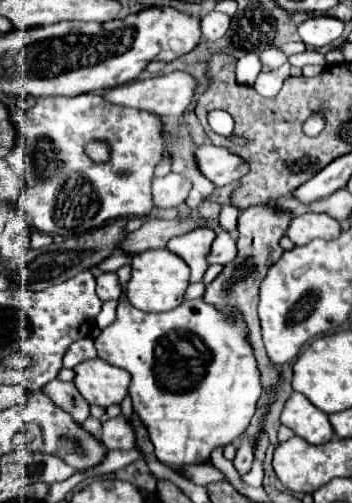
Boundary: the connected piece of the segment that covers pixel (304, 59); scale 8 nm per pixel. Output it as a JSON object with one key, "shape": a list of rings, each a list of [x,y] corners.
{"shape":[[[306,50],[302,53],[294,54],[288,58],[291,66],[302,68],[307,64],[319,64],[326,66],[325,55],[317,51]]]}

